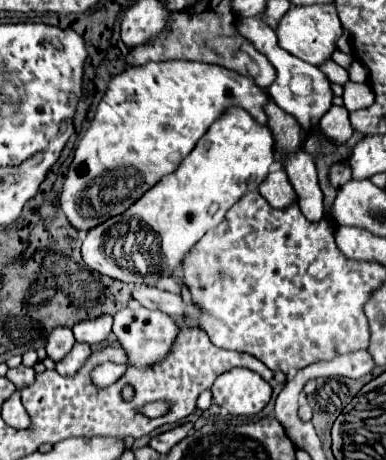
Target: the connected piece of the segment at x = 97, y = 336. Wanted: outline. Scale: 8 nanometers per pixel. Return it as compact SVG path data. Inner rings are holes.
M101 316L101 320L85 320L73 326L73 334L77 342L85 342L89 346L105 342L111 334L111 320L111 316Z

